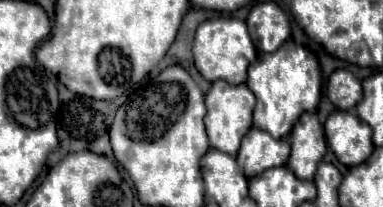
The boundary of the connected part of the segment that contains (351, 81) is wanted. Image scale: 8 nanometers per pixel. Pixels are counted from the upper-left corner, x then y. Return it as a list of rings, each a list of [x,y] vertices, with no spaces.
[[[335,70],[329,76],[327,96],[339,110],[351,110],[363,98],[361,82],[347,70]]]

